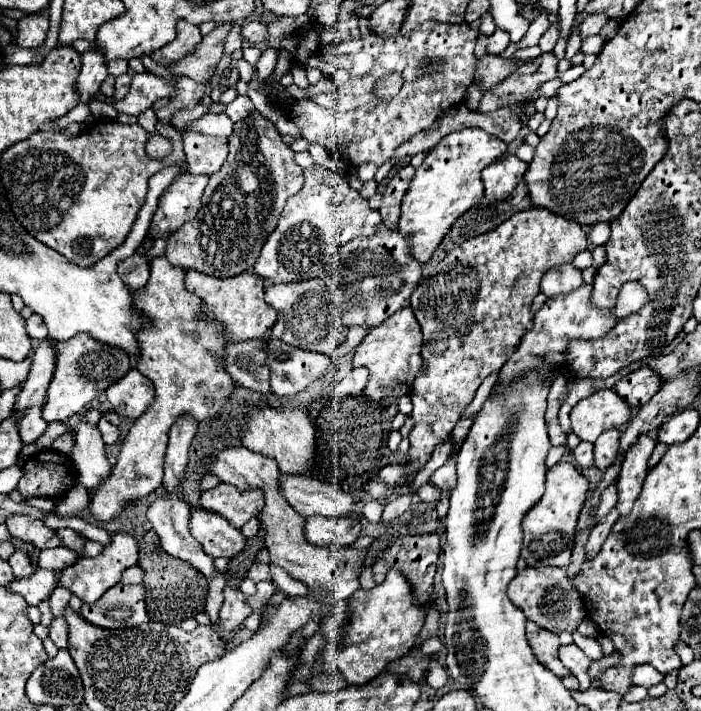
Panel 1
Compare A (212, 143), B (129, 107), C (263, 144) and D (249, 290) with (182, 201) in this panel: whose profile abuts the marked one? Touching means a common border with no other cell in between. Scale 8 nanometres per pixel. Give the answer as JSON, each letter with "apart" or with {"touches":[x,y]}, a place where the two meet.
{"A":{"touches":[196,173]},"B":"apart","C":{"touches":[197,211]},"D":"apart"}

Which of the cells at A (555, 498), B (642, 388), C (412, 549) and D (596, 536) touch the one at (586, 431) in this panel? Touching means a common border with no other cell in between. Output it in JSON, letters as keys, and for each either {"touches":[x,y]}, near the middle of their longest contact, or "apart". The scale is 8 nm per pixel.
{"A":"apart","B":{"touches":[623,399]},"C":"apart","D":"apart"}

